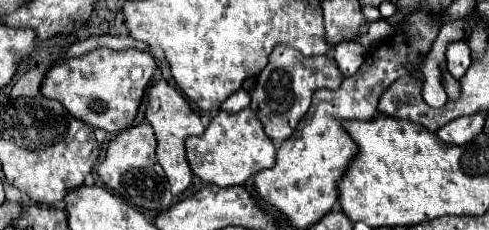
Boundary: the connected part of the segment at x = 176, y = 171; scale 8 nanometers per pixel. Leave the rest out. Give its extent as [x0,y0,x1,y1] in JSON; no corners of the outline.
[145,79,203,195]

